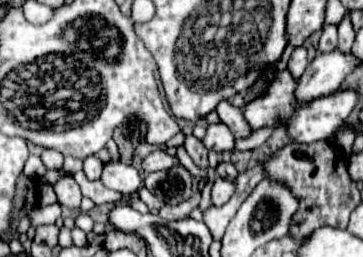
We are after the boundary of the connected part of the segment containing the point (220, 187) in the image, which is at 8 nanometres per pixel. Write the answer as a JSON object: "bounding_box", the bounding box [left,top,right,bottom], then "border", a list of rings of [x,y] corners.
{"bounding_box":[212,178,234,206],"border":[[[216,178],[214,186],[212,186],[212,204],[214,206],[222,206],[230,200],[230,196],[234,194],[234,182],[228,182],[224,178]]]}

